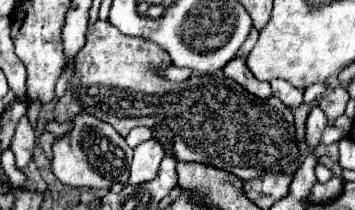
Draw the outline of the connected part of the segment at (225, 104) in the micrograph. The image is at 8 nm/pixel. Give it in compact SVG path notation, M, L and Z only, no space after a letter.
M97 20L97 24L91 26L91 28L87 30L87 42L85 42L81 54L75 58L75 66L77 66L77 70L75 70L75 80L73 80L73 84L67 88L65 96L59 98L57 108L55 108L55 120L57 120L57 122L67 122L67 120L71 120L75 114L79 114L79 112L89 112L91 116L101 118L103 122L109 122L121 136L127 136L129 130L133 130L135 126L153 128L153 126L165 122L165 124L171 126L171 130L173 130L173 136L175 136L175 154L177 154L177 160L179 160L179 162L209 164L209 166L227 170L227 172L231 172L231 174L235 174L235 176L239 176L239 178L243 178L243 180L253 180L253 178L257 178L257 176L261 176L261 174L265 174L265 172L293 172L293 170L297 168L299 146L297 146L297 138L295 138L293 114L291 114L291 110L289 110L279 98L271 96L271 98L265 98L265 100L263 100L263 98L255 98L253 94L247 94L247 92L241 94L241 86L239 86L237 82L229 80L229 78L225 78L225 76L197 76L197 74L195 74L195 76L191 76L191 78L185 80L185 82L171 82L171 80L167 80L165 76L161 76L161 74L157 72L157 70L163 70L163 68L169 66L169 64L171 64L171 62L169 62L169 54L165 54L165 50L161 50L157 44L153 44L153 42L149 42L149 40L125 36L125 34L121 34L109 20Z

